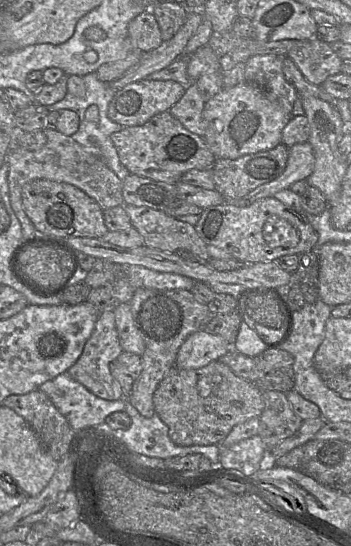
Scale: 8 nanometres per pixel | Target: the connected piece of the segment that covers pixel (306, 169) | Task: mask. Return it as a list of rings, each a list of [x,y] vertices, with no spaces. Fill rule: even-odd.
[[[308,141],[292,145],[288,148],[286,167],[276,179],[255,188],[240,199],[226,201],[237,206],[246,206],[258,199],[273,197],[277,192],[289,189],[293,183],[306,180],[313,172],[314,164],[313,149]]]

